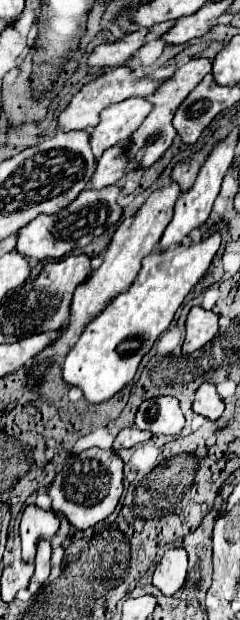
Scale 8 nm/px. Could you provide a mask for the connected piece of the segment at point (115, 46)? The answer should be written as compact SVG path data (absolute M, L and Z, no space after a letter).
M164 21L164 23L156 23L152 27L146 29L138 29L130 35L126 35L124 39L116 41L116 43L108 43L108 45L98 45L94 49L94 53L88 57L88 65L98 65L98 67L118 67L124 65L128 59L132 59L132 55L148 41L160 39L176 21Z

